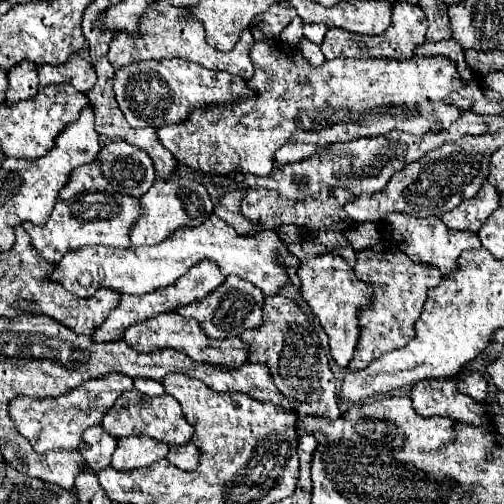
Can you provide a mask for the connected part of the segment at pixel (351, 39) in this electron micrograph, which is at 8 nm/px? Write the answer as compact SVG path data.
M396 3L392 11L392 25L376 37L368 35L354 35L344 29L330 29L326 33L326 39L322 43L322 53L326 59L344 59L344 57L388 57L388 59L410 59L414 55L414 49L426 41L426 29L428 21L424 11L418 5L410 3Z

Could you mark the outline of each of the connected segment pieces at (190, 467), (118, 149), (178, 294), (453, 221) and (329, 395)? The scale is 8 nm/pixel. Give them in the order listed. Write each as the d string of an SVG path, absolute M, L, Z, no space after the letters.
M194 443L172 445L168 453L168 461L182 471L194 471L198 467L198 459L200 459L200 453Z
M110 141L98 155L104 177L122 195L142 197L156 181L148 153L126 141Z
M200 261L200 265L194 265L186 275L182 275L178 281L174 281L172 285L164 287L164 289L156 289L152 293L144 293L144 295L122 295L120 303L110 311L108 319L94 331L92 339L98 341L118 341L122 339L122 333L126 327L134 325L134 323L142 323L150 317L156 317L158 313L168 313L168 311L176 311L182 305L194 303L204 299L208 293L212 293L216 287L220 287L224 283L224 275L220 273L220 269L216 269L214 261Z
M486 181L476 197L462 201L450 213L442 213L440 219L448 229L464 229L464 231L476 233L480 225L484 225L488 215L496 209L498 201L500 201L500 193L492 183Z
M274 295L264 299L264 317L258 329L248 329L240 335L240 339L248 345L248 359L250 363L266 363L276 387L284 397L296 399L296 413L298 417L314 415L314 417L340 417L338 397L336 397L336 379L330 371L328 357L320 347L318 335L314 333L312 325L308 323L306 315L300 307L286 297Z

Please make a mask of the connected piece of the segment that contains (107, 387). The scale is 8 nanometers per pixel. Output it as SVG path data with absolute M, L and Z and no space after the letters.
M108 373L108 377L90 379L72 393L66 393L56 399L32 399L32 397L16 397L10 403L10 417L24 435L36 453L58 451L58 449L78 449L80 437L88 427L100 425L104 413L114 405L114 401L134 387L134 381L124 373Z

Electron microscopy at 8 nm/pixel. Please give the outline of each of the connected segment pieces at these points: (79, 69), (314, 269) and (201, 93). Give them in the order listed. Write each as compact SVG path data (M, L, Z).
M78 53L68 57L64 65L40 65L38 67L40 85L52 85L52 83L70 83L78 91L86 93L96 83L96 71L90 61L82 59Z
M332 253L318 255L302 263L298 269L298 277L302 281L302 297L306 299L314 315L320 319L322 329L330 339L332 359L340 367L348 367L348 361L352 359L360 335L358 309L372 301L370 285L364 285L364 281L356 279L352 267L340 255L332 255Z
M160 59L160 61L140 61L116 69L114 73L114 97L120 111L132 127L162 127L184 121L196 105L226 103L240 97L252 97L246 83L224 71L210 71L202 65L180 61L180 59Z

